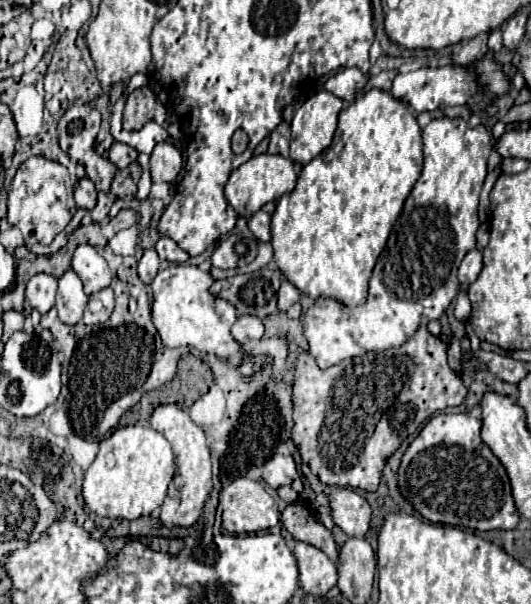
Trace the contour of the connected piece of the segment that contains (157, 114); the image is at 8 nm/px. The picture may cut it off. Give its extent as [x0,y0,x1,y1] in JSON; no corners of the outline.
[123,86,166,131]

